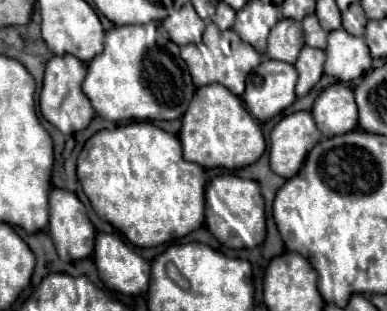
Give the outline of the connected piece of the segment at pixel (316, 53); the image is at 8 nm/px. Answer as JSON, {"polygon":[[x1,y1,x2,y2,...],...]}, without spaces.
{"polygon":[[304,47,298,55,298,61,294,63,298,71,298,83,296,83,296,95,304,97,308,91,320,81,322,77,322,65,324,65,324,51,314,47]]}

